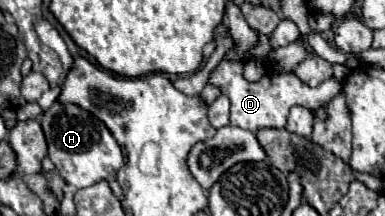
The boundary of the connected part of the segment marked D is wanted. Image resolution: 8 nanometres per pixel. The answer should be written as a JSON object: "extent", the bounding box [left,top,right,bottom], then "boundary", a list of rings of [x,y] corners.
{"extent":[208,58,342,132],"boundary":[[[224,58],[218,64],[218,68],[210,74],[208,82],[214,84],[216,88],[220,88],[220,92],[230,98],[230,124],[252,130],[252,132],[262,130],[262,128],[280,128],[280,122],[286,120],[292,106],[300,104],[304,108],[314,110],[314,108],[318,108],[318,104],[332,100],[342,90],[342,82],[336,78],[330,78],[330,80],[318,84],[316,88],[310,88],[294,72],[272,74],[270,68],[258,82],[248,82],[244,78],[244,64],[246,64],[244,60],[226,60]]]}

